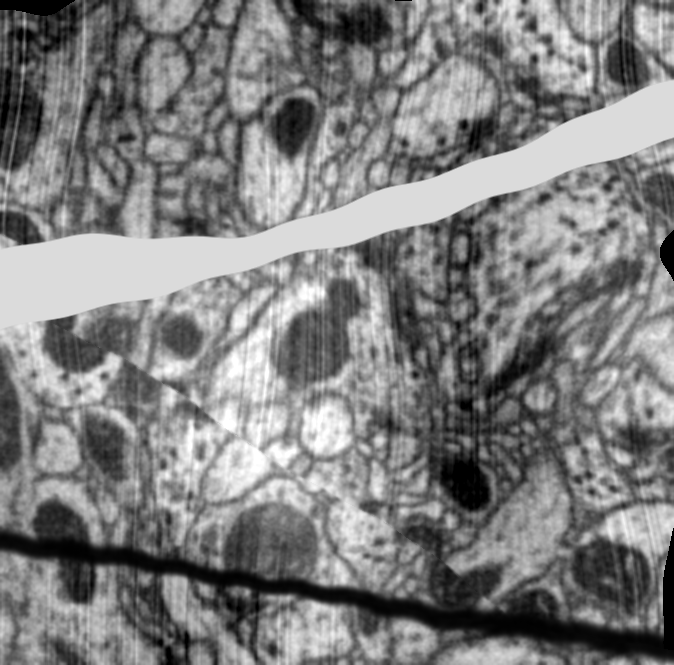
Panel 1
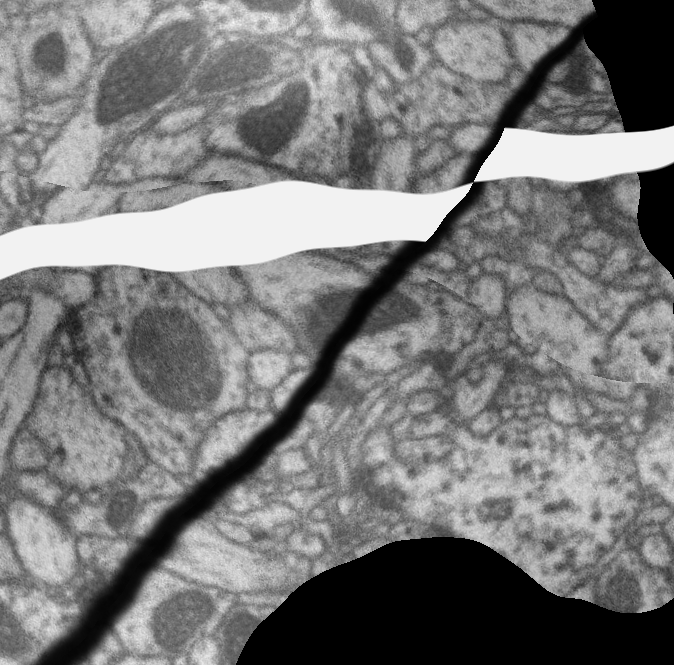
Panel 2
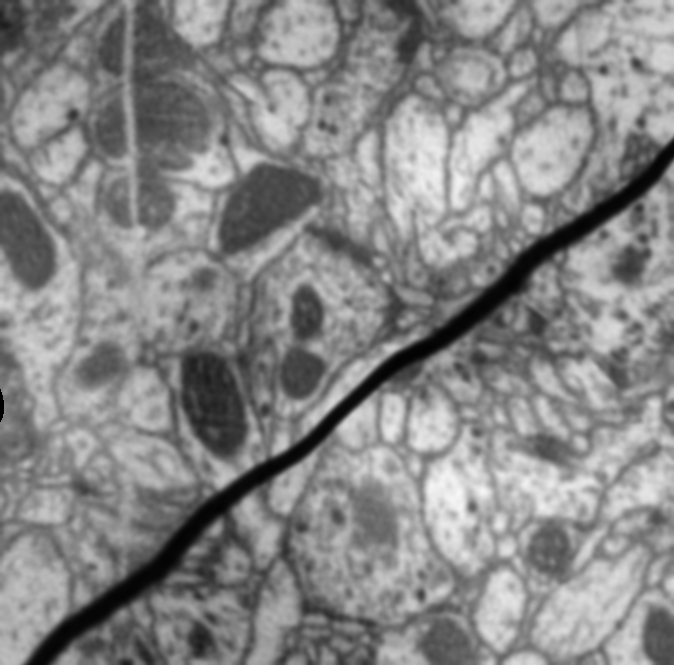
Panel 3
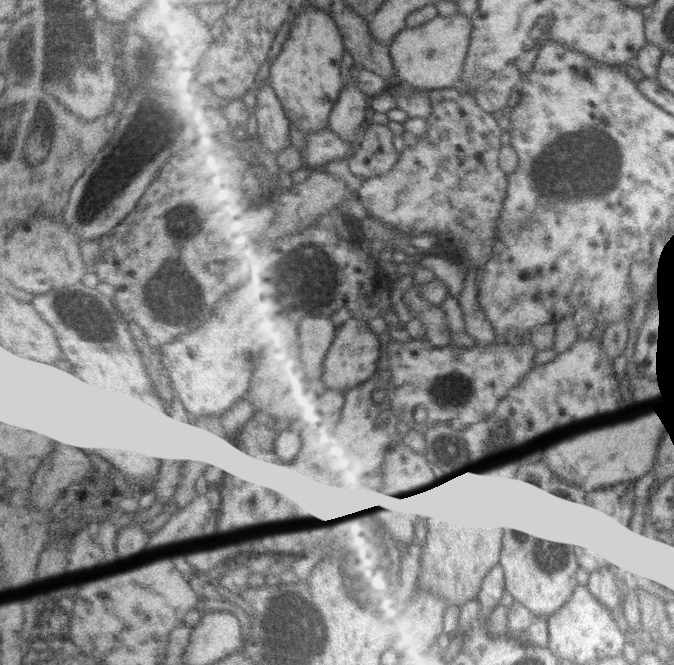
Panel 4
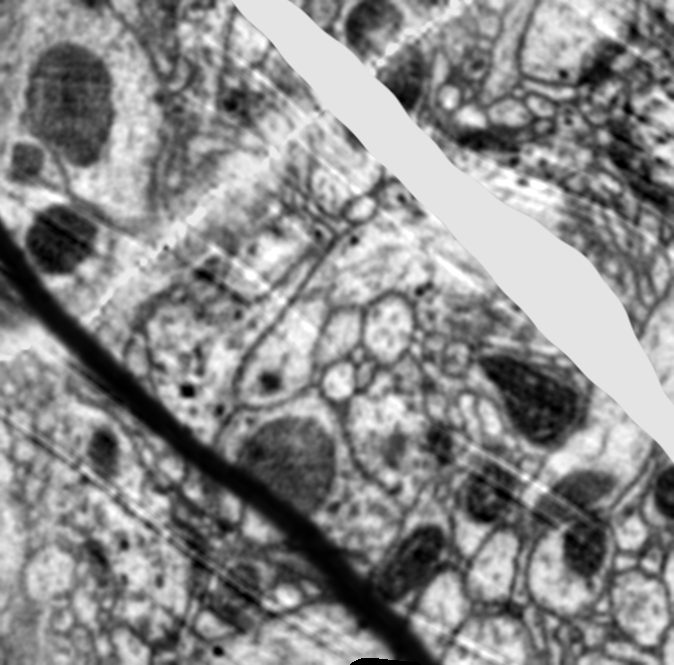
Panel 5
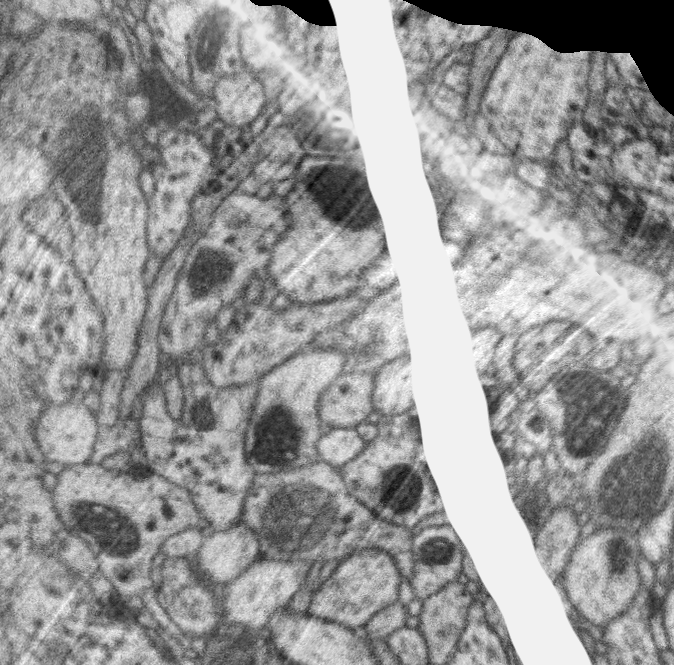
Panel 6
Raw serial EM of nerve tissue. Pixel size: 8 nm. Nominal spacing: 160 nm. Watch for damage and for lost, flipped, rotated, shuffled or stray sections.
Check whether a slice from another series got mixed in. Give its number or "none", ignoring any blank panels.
none

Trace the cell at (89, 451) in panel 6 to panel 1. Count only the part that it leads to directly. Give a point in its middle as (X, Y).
(61, 451)

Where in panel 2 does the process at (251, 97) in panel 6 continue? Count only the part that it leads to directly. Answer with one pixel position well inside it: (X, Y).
(474, 53)

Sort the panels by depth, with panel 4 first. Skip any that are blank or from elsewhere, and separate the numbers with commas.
4, 3, 2, 1, 5, 6

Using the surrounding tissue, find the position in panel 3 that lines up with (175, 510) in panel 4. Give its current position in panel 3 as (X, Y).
(246, 509)

